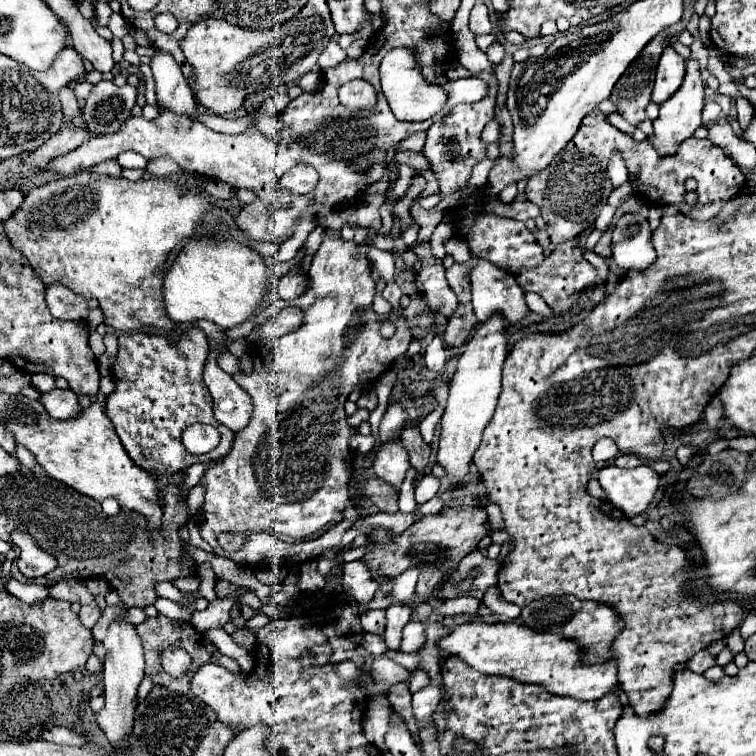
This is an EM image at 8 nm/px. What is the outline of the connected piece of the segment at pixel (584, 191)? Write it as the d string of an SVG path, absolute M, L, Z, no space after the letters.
M602 112L588 114L582 120L578 134L572 138L572 142L566 144L562 154L558 154L554 162L546 166L546 170L534 174L534 178L530 178L526 184L526 198L540 208L542 218L548 224L548 236L554 244L574 238L594 224L596 206L600 206L600 202L604 202L612 192L612 186L608 178L604 178L602 170L606 168L614 150L624 156L634 192L640 196L640 200L650 202L654 206L672 204L686 212L688 206L684 204L682 196L684 182L686 178L694 178L698 182L698 204L696 212L688 212L688 216L698 220L714 218L724 206L724 202L730 196L738 194L744 184L742 170L732 162L732 158L726 156L722 148L716 148L710 140L688 138L686 142L682 142L682 146L678 146L676 154L660 156L654 146L650 146L648 138L636 142L632 136L614 128Z

